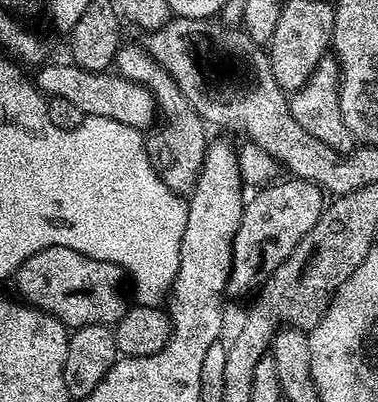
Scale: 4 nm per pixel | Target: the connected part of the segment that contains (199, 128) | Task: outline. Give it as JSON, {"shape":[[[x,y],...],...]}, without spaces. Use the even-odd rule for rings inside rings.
{"shape":[[[137,42],[122,44],[115,56],[114,66],[116,72],[125,78],[144,85],[152,92],[160,114],[165,119],[160,131],[150,134],[146,147],[149,150],[149,160],[157,168],[157,174],[172,191],[178,193],[189,193],[197,184],[197,179],[201,173],[201,167],[205,161],[205,150],[208,148],[209,136],[205,130],[207,125],[185,99],[184,88],[181,88],[174,77],[155,61],[146,48]],[[187,151],[198,151],[191,166],[180,167],[187,161]]]}

